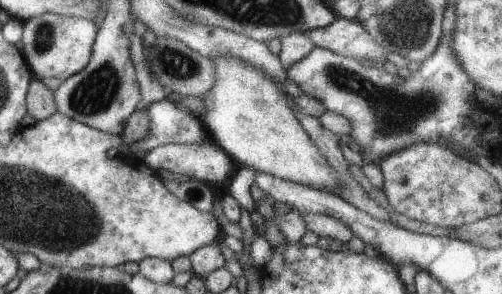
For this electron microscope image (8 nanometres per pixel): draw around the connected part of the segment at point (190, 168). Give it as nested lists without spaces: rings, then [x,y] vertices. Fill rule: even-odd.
[[[167,143],[144,151],[140,161],[155,173],[158,170],[167,170],[167,172],[173,172],[175,175],[187,176],[187,178],[207,183],[210,186],[223,183],[230,175],[232,178],[238,169],[238,164],[234,162],[231,156],[227,155],[221,147],[213,144]]]

